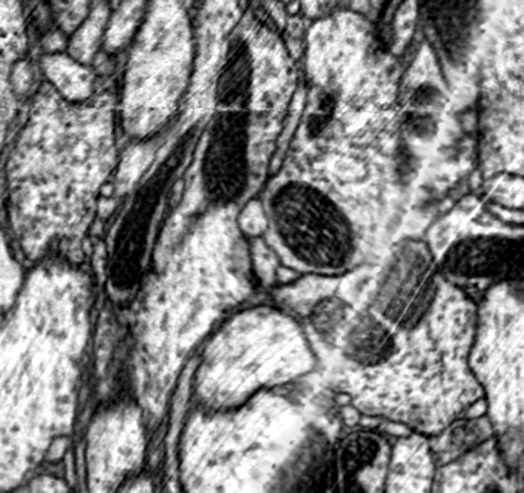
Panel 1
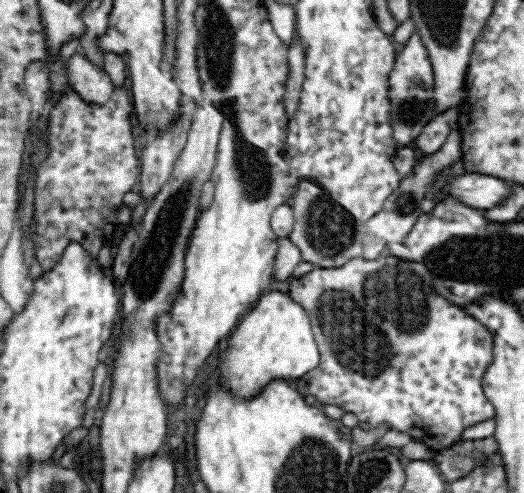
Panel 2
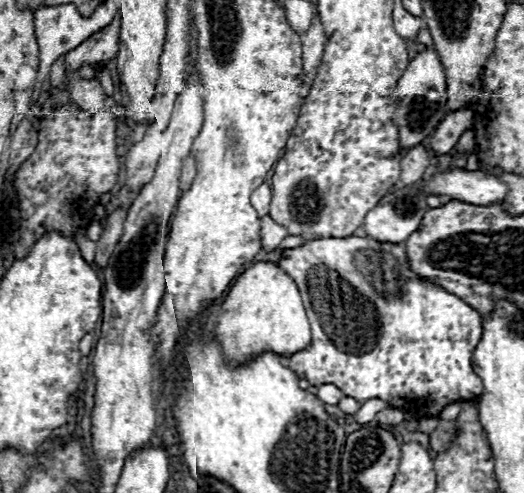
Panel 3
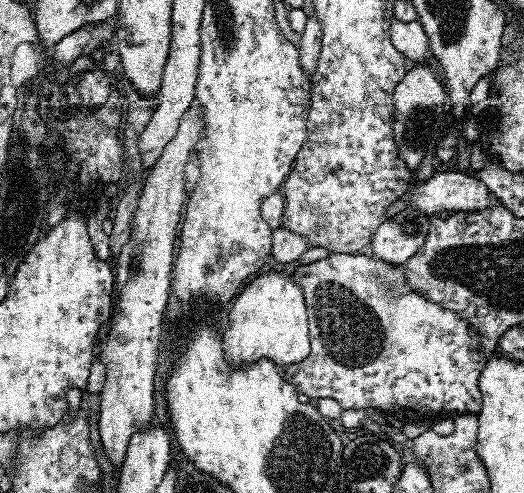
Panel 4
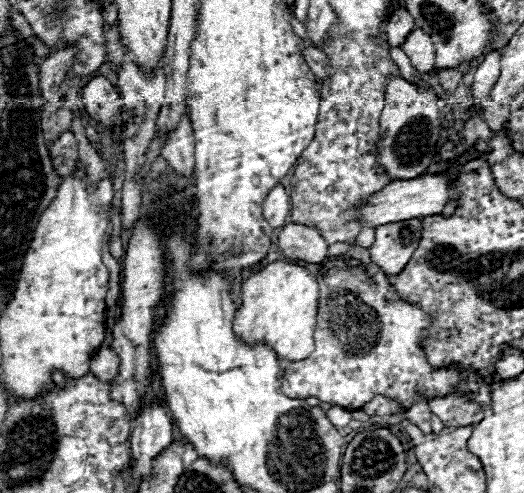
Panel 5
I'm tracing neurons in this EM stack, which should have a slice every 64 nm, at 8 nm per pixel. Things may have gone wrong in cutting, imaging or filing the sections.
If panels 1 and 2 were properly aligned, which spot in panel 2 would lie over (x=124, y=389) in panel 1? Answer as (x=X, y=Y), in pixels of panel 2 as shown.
(x=141, y=388)

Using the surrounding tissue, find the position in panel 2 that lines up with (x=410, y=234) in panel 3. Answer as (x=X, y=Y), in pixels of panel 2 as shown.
(x=405, y=240)

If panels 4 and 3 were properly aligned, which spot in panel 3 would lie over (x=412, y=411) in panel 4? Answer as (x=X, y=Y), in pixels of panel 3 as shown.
(x=413, y=396)

